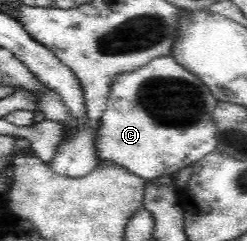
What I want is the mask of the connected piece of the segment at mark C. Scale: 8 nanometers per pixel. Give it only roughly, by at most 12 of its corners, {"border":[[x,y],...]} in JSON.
{"border":[[173,57],[117,76],[98,166],[146,181],[216,150],[218,100]]}

